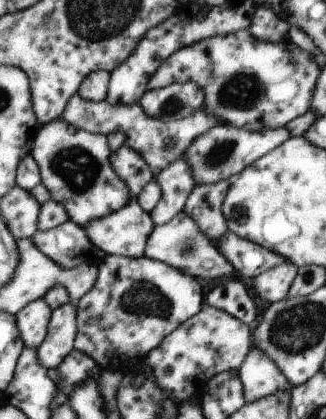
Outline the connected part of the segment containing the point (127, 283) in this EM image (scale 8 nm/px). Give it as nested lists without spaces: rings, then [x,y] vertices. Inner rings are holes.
[[[104,256],[98,264],[98,282],[94,288],[76,302],[76,318],[78,318],[78,336],[74,348],[90,356],[100,370],[118,372],[126,368],[134,368],[144,358],[156,350],[166,336],[170,336],[182,322],[188,322],[202,308],[202,290],[194,276],[180,272],[164,262],[156,262],[152,258],[124,258],[124,256]]]

